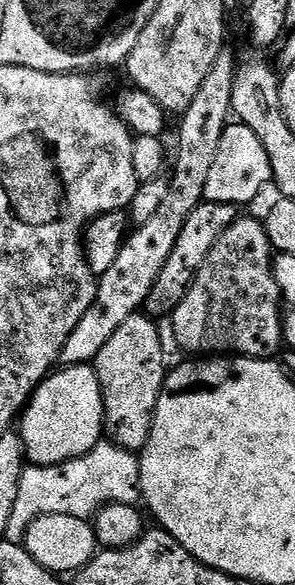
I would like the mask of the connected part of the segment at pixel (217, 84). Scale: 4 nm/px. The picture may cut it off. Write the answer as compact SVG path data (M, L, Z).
M231 51L217 55L217 63L213 63L213 71L209 71L209 75L205 75L205 83L201 83L197 95L193 95L193 103L189 103L189 107L181 114L180 121L183 122L179 125L179 154L176 157L174 154L173 157L175 170L172 173L170 170L169 173L167 183L169 192L165 194L165 200L161 202L161 207L157 207L153 219L149 219L149 223L138 226L128 236L117 255L117 260L113 262L113 267L109 267L109 271L105 271L98 278L93 303L89 307L89 311L85 311L85 315L81 315L81 323L77 323L77 327L73 327L73 335L69 335L69 339L59 356L59 361L64 366L85 365L94 362L95 357L101 351L101 347L105 347L105 343L109 343L113 331L117 331L117 327L121 327L121 323L125 323L125 319L129 319L146 306L149 291L153 291L153 283L157 283L157 275L161 275L161 267L165 267L169 254L173 252L173 243L177 243L177 235L181 235L181 227L185 227L185 219L189 219L189 215L193 215L193 211L205 200L203 195L205 179L209 179L209 167L213 167L213 159L217 156L217 147L221 143L221 135L226 131L229 118L232 116L231 104L233 103L233 83L235 82L236 68L237 60L235 61Z

